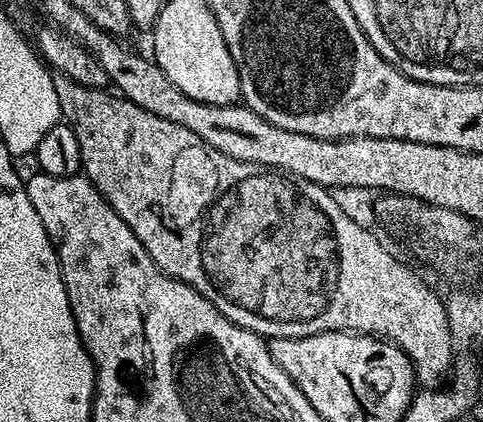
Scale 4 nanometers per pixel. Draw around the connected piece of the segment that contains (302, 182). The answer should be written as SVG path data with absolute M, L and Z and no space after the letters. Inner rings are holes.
M56 74L53 75L54 90L58 90L58 102L60 103L60 115L63 123L68 124L78 138L78 146L82 150L82 162L80 167L88 181L100 191L106 198L108 205L116 211L134 230L138 242L150 254L150 258L168 276L189 284L198 294L202 294L213 304L219 312L230 322L242 326L251 332L257 332L265 338L279 338L282 336L313 336L323 332L355 332L366 336L383 338L389 344L396 344L406 353L412 364L414 380L421 389L439 389L448 371L452 372L452 348L454 341L450 334L450 325L447 322L447 310L445 301L439 296L414 269L408 264L403 264L374 233L368 228L363 228L352 216L344 213L344 208L335 200L329 189L321 184L310 182L301 176L289 176L287 172L275 168L267 168L265 164L254 162L242 162L214 150L194 130L186 130L186 126L178 126L166 118L158 118L158 114L142 114L142 110L134 110L134 102L124 99L119 94L113 94L108 100L102 98L102 90L97 96L88 94L87 90L80 90L80 84L76 84L70 78ZM108 144L132 144L129 148L116 148L108 152Z

